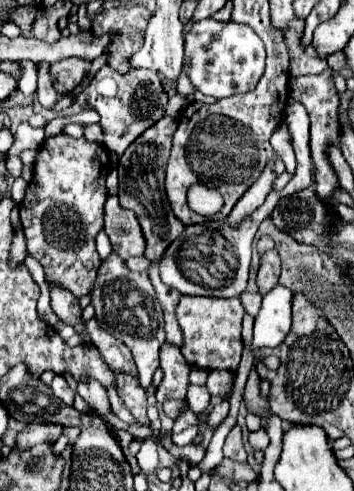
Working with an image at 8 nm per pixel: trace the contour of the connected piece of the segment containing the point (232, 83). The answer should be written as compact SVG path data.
M207 18L195 22L189 34L185 36L183 68L189 74L191 84L199 92L215 98L225 98L253 90L257 86L265 68L265 48L263 42L247 24Z

